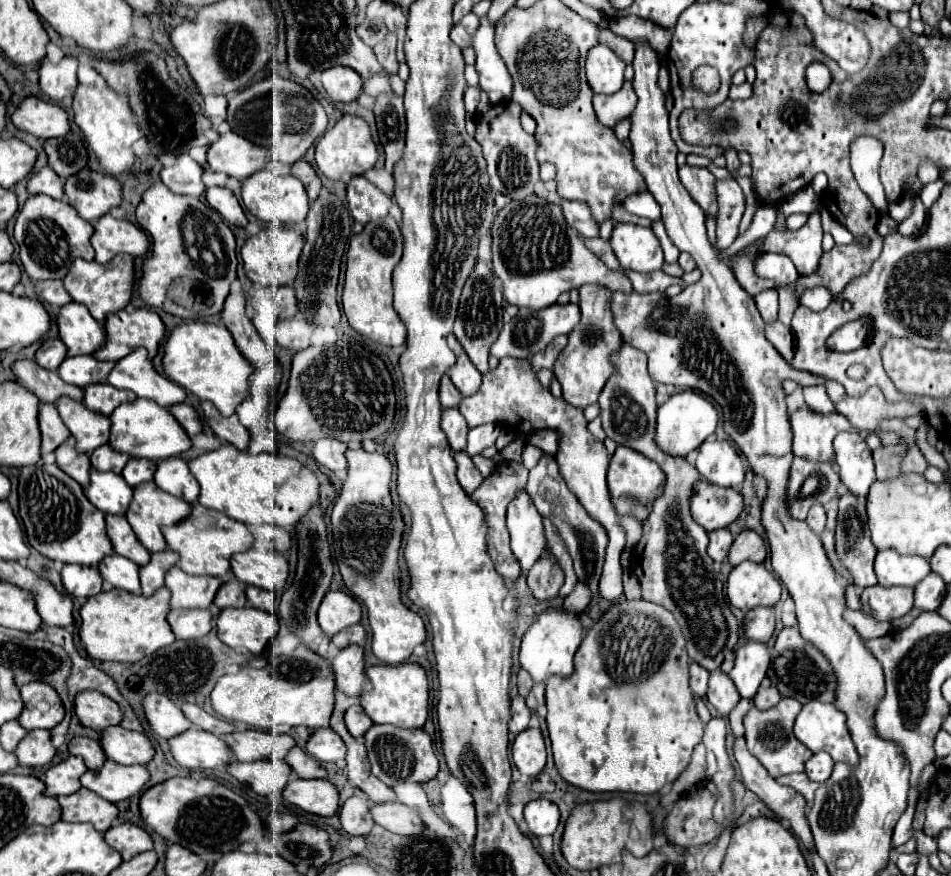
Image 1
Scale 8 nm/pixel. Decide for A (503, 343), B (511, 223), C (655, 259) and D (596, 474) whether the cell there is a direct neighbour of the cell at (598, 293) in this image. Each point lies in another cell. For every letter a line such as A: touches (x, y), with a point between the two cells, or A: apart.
A: touches (579, 319)
B: touches (596, 284)
C: apart
D: touches (571, 404)

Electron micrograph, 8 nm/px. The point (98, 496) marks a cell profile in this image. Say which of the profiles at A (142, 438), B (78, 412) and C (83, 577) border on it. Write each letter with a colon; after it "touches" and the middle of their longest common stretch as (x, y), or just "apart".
A: apart
B: apart
C: apart

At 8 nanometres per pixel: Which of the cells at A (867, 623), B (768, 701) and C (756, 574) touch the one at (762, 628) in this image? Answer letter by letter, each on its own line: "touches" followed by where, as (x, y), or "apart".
A: apart
B: apart
C: touches (758, 606)

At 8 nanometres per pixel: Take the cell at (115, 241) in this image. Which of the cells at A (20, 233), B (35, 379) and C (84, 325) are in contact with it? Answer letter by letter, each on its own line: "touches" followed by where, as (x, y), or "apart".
A: touches (91, 243)
B: apart
C: apart

